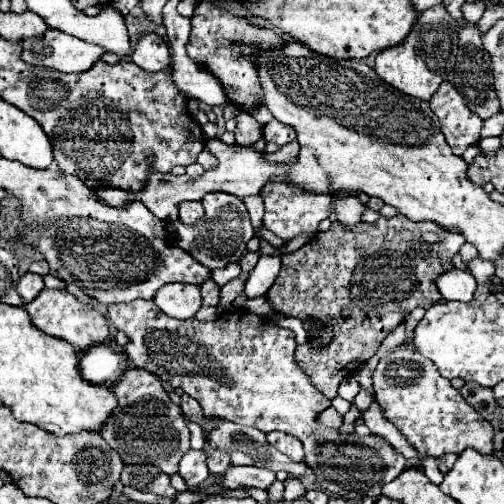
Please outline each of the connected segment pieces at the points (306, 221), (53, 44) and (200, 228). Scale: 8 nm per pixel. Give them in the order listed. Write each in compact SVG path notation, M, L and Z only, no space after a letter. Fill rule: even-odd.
M268 182L262 188L262 196L264 196L264 226L274 232L276 236L280 236L284 242L300 236L300 234L308 234L308 236L318 236L318 226L322 220L326 220L330 216L332 210L332 196L330 194L310 194L304 192L300 188L294 188L290 184L284 182Z
M54 28L22 42L22 60L26 64L58 72L84 72L90 64L98 62L102 54L102 48Z
M210 192L202 198L204 204L204 220L192 226L192 232L186 232L184 238L176 238L180 248L186 248L198 262L206 264L210 270L224 268L228 262L238 262L240 256L246 252L248 240L254 236L254 228L250 224L248 210L238 196L226 192Z

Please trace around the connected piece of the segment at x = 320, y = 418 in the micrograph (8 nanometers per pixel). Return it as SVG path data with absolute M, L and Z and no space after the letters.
M330 406L330 408L326 408L324 412L320 412L320 414L316 416L316 422L318 422L320 426L326 426L326 428L340 428L342 416Z

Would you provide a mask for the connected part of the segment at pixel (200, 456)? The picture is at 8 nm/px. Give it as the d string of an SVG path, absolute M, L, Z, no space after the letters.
M188 450L180 460L178 472L186 480L188 488L198 488L210 476L204 450Z

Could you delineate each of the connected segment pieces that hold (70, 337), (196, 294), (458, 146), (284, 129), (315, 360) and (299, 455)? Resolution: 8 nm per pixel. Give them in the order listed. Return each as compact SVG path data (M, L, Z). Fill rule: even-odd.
M44 288L30 304L26 304L26 310L36 328L40 328L44 334L70 342L76 350L86 350L108 338L108 320L100 312L96 312L92 306L78 302L72 294L64 290Z
M182 282L164 284L156 292L154 302L164 314L172 318L192 318L202 306L200 286L182 284Z
M444 80L432 96L430 108L438 116L440 130L456 156L462 156L468 146L478 144L482 120L468 110L464 98L448 80Z
M272 120L264 126L264 138L266 138L266 152L276 152L284 144L296 140L296 130L278 120Z
M396 214L394 218L380 218L374 224L364 222L358 226L358 232L346 232L346 228L342 228L338 222L332 222L330 230L322 232L322 236L318 236L318 240L298 248L296 252L282 256L280 274L278 274L276 282L272 284L272 288L268 290L266 298L272 302L272 306L276 310L284 312L286 316L294 316L300 320L304 320L306 316L314 316L324 322L324 328L320 330L320 334L312 336L308 344L298 346L298 354L296 354L298 364L302 364L302 368L310 376L312 384L318 390L322 390L324 396L336 398L338 384L346 376L354 374L364 362L368 362L376 354L380 342L398 324L402 324L404 318L414 308L418 308L418 306L430 308L432 304L442 300L438 286L436 286L436 278L444 272L448 272L450 268L454 268L452 258L462 248L464 242L466 240L462 234L448 232L438 224L410 222L402 214ZM424 232L436 232L442 238L440 242L430 244L428 256L422 256L412 246L414 242L420 242ZM342 308L348 308L350 316L342 316Z
M268 432L266 434L266 440L278 448L282 454L286 454L288 458L292 458L294 462L300 462L304 460L304 448L302 448L302 442L294 436L288 436L288 434L282 434L282 432Z

